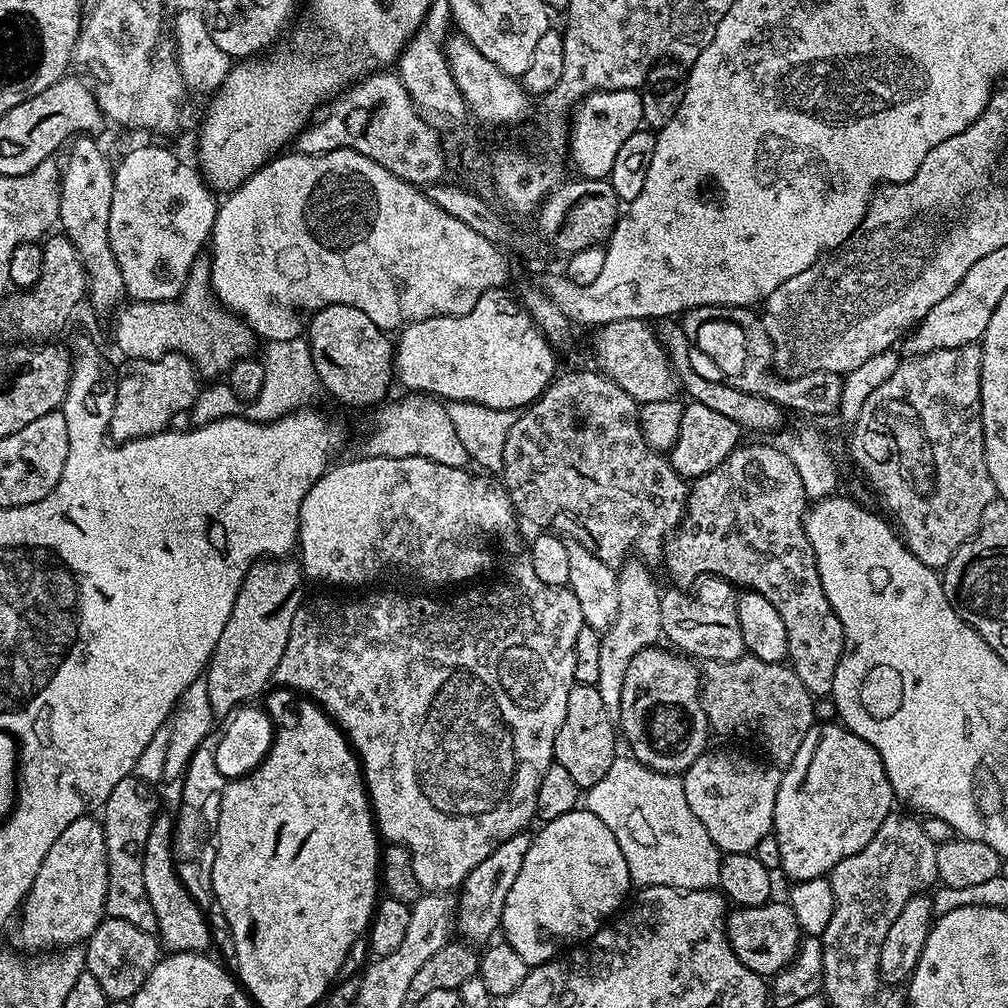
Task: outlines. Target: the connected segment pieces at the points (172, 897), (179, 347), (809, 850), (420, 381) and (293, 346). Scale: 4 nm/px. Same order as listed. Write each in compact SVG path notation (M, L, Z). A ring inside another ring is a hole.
M164 814L157 815L154 826L150 826L150 838L146 838L146 850L142 858L146 898L150 898L150 906L154 906L154 918L158 918L158 939L168 952L204 952L208 944L208 924L195 898L188 893L187 886L176 873L177 861L172 851L173 827L173 817Z
M198 258L190 266L188 281L179 297L174 300L132 300L125 303L115 313L116 325L112 328L112 336L116 339L116 348L128 360L157 360L168 352L180 352L190 358L201 377L216 378L219 374L227 373L234 362L249 359L258 345L258 337L245 320L236 313L225 308L212 290L212 266L207 259Z
M817 722L802 738L794 762L783 769L778 786L778 798L774 802L772 832L778 838L778 850L782 854L779 871L789 876L789 881L809 880L828 876L842 858L858 854L874 834L878 826L894 811L894 797L890 778L882 766L882 758L858 734L845 728L840 722Z
M504 290L483 292L478 298L478 302L474 302L474 306L470 311L461 316L431 316L425 320L414 320L412 323L405 324L403 328L399 329L398 336L400 336L400 341L397 339L394 344L395 379L399 381L399 383L401 380L401 382L405 384L405 389L407 389L408 392L431 394L444 402L457 400L458 402L474 402L475 404L490 406L498 410L506 410L507 408L523 410L527 408L529 404L533 404L534 401L548 389L548 385L552 383L558 372L558 367L556 368L557 353L551 345L548 344L547 338L536 328L534 321L531 320L524 308ZM502 300L504 300L504 302L510 302L510 310L512 310L513 306L514 310L517 310L516 320L508 320L508 304L500 304Z
M303 335L295 336L293 340L273 340L265 348L268 349L262 353L264 362L262 394L258 394L258 398L247 401L243 405L244 409L240 409L242 402L234 394L234 390L228 388L227 383L209 383L212 385L209 388L207 385L191 406L190 417L192 416L193 425L209 424L215 420L221 420L223 416L241 415L241 412L249 420L261 422L278 420L290 412L309 407L313 403L312 399L318 394L321 395L320 379L314 370L312 351Z

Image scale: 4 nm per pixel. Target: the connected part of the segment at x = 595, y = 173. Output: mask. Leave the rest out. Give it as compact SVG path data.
M637 89L590 93L576 105L570 120L567 151L571 167L573 164L585 180L605 179L614 166L622 142L626 142L630 134L641 131L643 124L642 98Z

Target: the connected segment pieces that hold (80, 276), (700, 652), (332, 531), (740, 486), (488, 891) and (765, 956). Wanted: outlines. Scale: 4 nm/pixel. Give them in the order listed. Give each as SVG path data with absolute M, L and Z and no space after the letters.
M52 234L43 241L42 278L32 288L23 289L20 296L9 295L4 304L8 315L8 328L24 342L48 342L64 328L64 323L72 316L72 311L85 299L88 290L88 275L74 250L63 234Z
M672 586L661 595L662 633L668 636L667 643L689 658L717 660L724 666L731 666L739 656L745 655L742 642L742 626L738 626L735 607L719 608L716 604L688 604L687 591Z
M365 455L364 460L348 460L345 464L337 463L335 466L329 467L328 471L324 473L322 478L318 478L318 482L314 482L314 486L310 488L306 494L306 498L302 500L302 510L300 511L300 538L298 541L298 559L303 567L304 575L309 581L321 580L324 584L372 584L375 580L380 580L383 576L409 576L412 580L417 580L420 584L425 584L425 589L436 590L432 588L440 588L443 584L460 584L456 586L464 586L472 580L476 575L479 574L483 568L488 568L492 564L492 544L491 540L495 536L504 536L508 531L511 530L515 524L518 524L518 517L513 509L508 492L504 488L503 483L499 479L493 478L488 474L477 474L475 471L469 470L468 468L455 468L454 466L442 466L442 462L434 462L430 458L418 458L417 456L411 456L410 458L386 458L385 456L370 456Z
M741 443L714 470L710 470L705 476L697 476L691 481L688 506L684 510L684 517L680 520L680 525L664 542L662 564L668 567L668 576L672 579L671 583L676 586L688 586L684 584L690 583L695 576L700 576L705 572L708 576L721 576L722 579L729 580L732 584L741 584L739 586L741 589L757 592L762 594L762 598L767 598L774 605L774 610L778 610L778 614L782 614L782 622L786 625L787 663L796 671L798 678L802 678L802 686L806 686L806 690L812 693L813 697L828 698L831 697L834 686L834 670L838 670L838 662L844 653L844 627L842 622L838 622L838 614L834 614L834 606L830 606L830 598L826 598L826 590L822 590L812 543L808 540L804 529L803 519L809 504L810 501L802 486L802 478L798 478L798 470L794 466L794 462L790 462L788 453L783 447L771 448L768 444Z
M522 831L510 838L506 838L506 842L502 842L502 846L498 846L498 850L494 850L494 854L490 854L490 858L486 858L486 862L479 864L464 879L463 885L458 892L458 907L454 924L458 932L465 936L461 936L465 941L476 942L472 940L484 940L483 942L488 942L495 937L492 936L495 932L497 935L500 928L502 910L506 906L506 894L510 894L510 886L514 886L514 878L518 878L518 870L522 870L522 862L526 859L526 850L530 850L531 845L532 836L527 831Z
M769 902L753 908L737 907L729 911L726 917L728 941L734 954L754 974L772 978L783 971L795 959L800 948L802 933L798 926L798 918L794 918L794 910L786 902Z

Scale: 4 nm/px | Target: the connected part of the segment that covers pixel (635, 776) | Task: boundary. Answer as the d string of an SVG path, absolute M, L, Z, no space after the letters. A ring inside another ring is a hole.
M628 754L617 755L610 770L606 770L606 778L587 789L586 808L602 818L610 834L618 838L633 885L674 886L686 890L715 889L719 885L720 847L706 834L706 826L694 818L679 775L656 772Z

